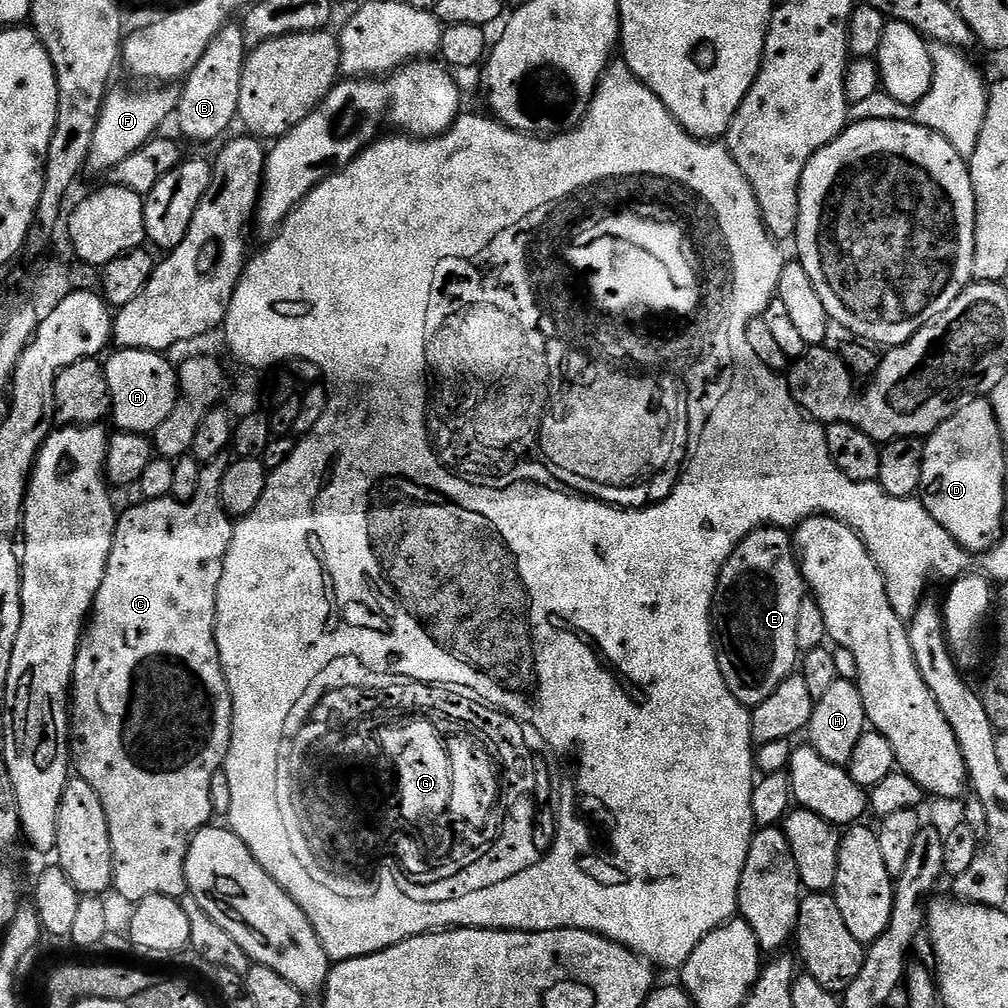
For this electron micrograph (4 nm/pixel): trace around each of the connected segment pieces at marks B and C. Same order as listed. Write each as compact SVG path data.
M229 22L224 25L214 42L210 42L210 46L206 48L206 54L202 54L198 66L194 66L194 70L188 73L182 84L184 89L179 89L174 120L175 123L180 123L180 132L188 140L216 140L232 123L237 123L238 90L242 90L242 70L250 49L244 41L243 27L235 23Z
M224 458L207 461L200 470L202 482L198 482L198 494L194 494L194 498L190 502L183 504L171 498L144 500L143 502L139 502L140 504L134 505L133 508L128 508L125 512L123 509L119 513L114 542L112 543L110 558L106 566L106 574L102 578L102 586L98 586L98 594L92 603L90 619L87 621L86 627L80 637L80 648L76 652L76 661L74 662L74 670L72 671L72 687L70 689L70 756L74 761L75 775L81 780L90 782L90 786L94 786L94 790L102 798L102 810L106 810L106 822L110 826L110 846L112 847L112 857L114 858L112 888L122 899L129 900L129 905L132 906L139 904L140 901L151 896L174 896L179 898L187 893L186 854L188 853L188 843L191 842L192 835L199 828L213 823L214 813L212 811L212 803L210 802L210 778L214 778L214 774L223 769L224 759L228 757L228 747L230 746L230 738L232 737L232 695L224 677L222 662L218 654L218 646L216 645L216 599L218 598L218 586L222 582L224 559L230 550L230 538L232 537L232 529L234 527L233 517L229 516L226 509L222 506L222 498L220 497L222 494L222 478L224 477L224 471L228 469L228 465L229 461Z

